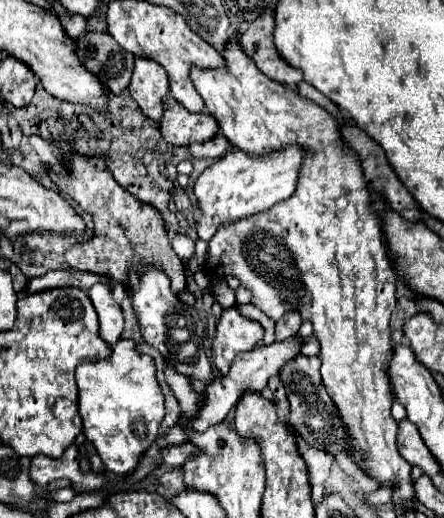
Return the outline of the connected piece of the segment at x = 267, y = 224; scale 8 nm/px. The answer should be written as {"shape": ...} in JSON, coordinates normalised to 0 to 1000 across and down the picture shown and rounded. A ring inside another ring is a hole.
{"shape":[[[527,73],[514,77],[514,89],[505,89],[495,104],[509,127],[432,127],[428,135],[428,151],[446,181],[459,189],[464,212],[486,228],[495,255],[532,286],[577,301],[608,297],[649,278],[689,282],[703,297],[685,305],[671,363],[649,386],[635,386],[631,394],[617,394],[613,402],[590,405],[572,417],[545,421],[541,429],[523,429],[523,436],[495,436],[495,444],[486,444],[486,452],[468,467],[459,521],[473,533],[482,533],[482,521],[500,533],[532,533],[541,541],[541,552],[568,564],[568,587],[613,618],[631,618],[644,602],[671,598],[685,618],[698,618],[707,625],[707,653],[725,668],[725,734],[743,768],[761,784],[770,815],[793,846],[788,884],[856,934],[892,934],[892,950],[883,961],[887,969],[905,969],[905,961],[937,961],[932,931],[923,919],[928,900],[896,876],[896,822],[878,799],[883,749],[874,734],[874,699],[887,676],[878,653],[878,606],[892,591],[892,525],[860,467],[851,413],[842,413],[833,398],[838,382],[820,351],[811,309],[802,293],[770,274],[766,247],[752,224],[743,224],[712,197],[680,189],[662,170],[613,158],[604,147],[595,147]]]}

